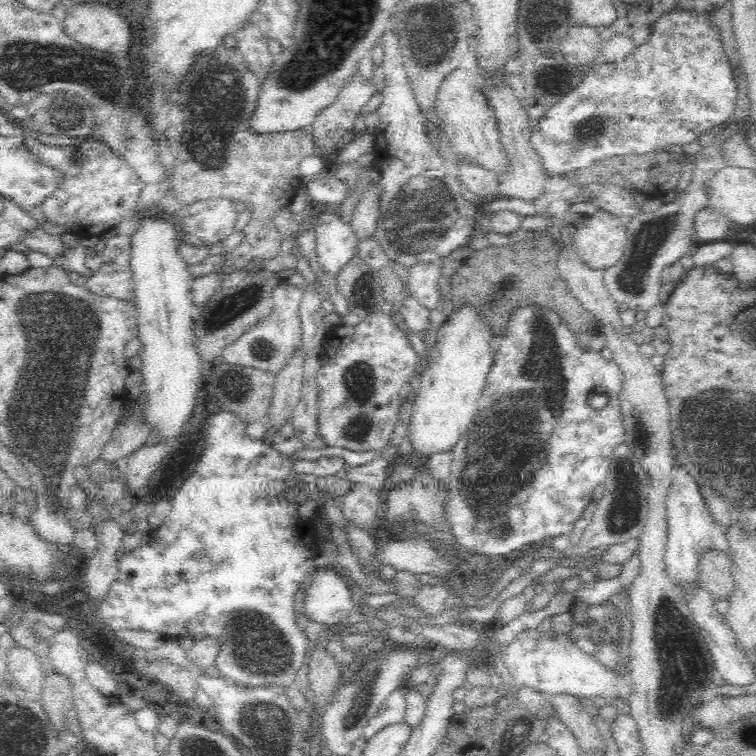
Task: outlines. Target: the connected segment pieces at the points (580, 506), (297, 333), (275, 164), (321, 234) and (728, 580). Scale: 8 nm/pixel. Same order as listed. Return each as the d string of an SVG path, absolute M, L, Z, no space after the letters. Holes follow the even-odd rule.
M536 305L516 307L509 316L505 333L501 336L500 346L495 354L494 364L488 372L486 386L480 394L478 414L470 426L470 438L458 439L452 448L450 465L451 483L448 486L448 502L444 504L446 513L446 531L456 540L454 555L461 559L467 552L484 554L493 559L510 557L510 554L526 545L548 543L560 534L570 535L578 519L588 515L588 506L592 502L594 490L605 481L609 474L610 461L614 449L625 442L625 428L619 394L622 390L622 369L611 359L604 359L600 352L582 350L577 338L560 313L550 309L542 309Z
M278 284L280 288L272 290L272 312L258 320L250 330L246 330L236 342L224 347L220 361L234 366L257 368L264 372L277 374L286 366L292 355L302 349L302 329L299 304L303 299L303 289L297 284Z
M232 43L222 44L214 52L204 53L198 57L198 62L192 66L190 74L186 76L186 80L182 82L182 86L172 94L172 102L176 100L176 107L180 110L181 115L184 114L185 132L184 144L186 146L177 147L177 158L175 159L173 171L174 178L171 178L172 190L176 194L176 198L180 198L186 204L198 202L200 200L216 200L216 198L224 198L228 202L234 202L234 210L238 212L238 216L242 212L250 214L248 224L242 230L236 230L236 222L234 222L234 232L244 233L241 243L238 244L232 252L226 253L224 266L217 272L202 275L194 278L191 285L191 294L193 306L202 308L208 304L208 300L214 296L214 292L218 292L222 286L222 276L230 274L237 270L246 269L248 264L257 263L259 261L270 261L281 253L282 238L280 232L276 229L272 219L274 214L282 208L286 208L290 201L294 200L297 190L301 189L303 184L302 173L300 173L300 162L304 158L319 153L316 145L312 141L313 134L308 129L296 131L278 132L274 134L258 134L250 128L250 118L256 104L258 104L258 93L261 85L261 75L253 69L239 52L237 46ZM236 120L236 128L230 130L228 134L228 126L232 126L230 122Z
M319 212L318 225L313 227L316 237L316 257L324 272L335 274L356 255L358 240L342 213Z
M705 551L699 559L699 584L712 594L714 600L728 600L732 595L734 579L731 557L726 551Z

